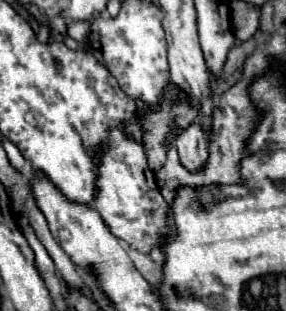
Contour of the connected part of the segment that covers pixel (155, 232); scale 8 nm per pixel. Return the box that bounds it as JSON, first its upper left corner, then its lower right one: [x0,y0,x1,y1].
[93,130,171,254]

